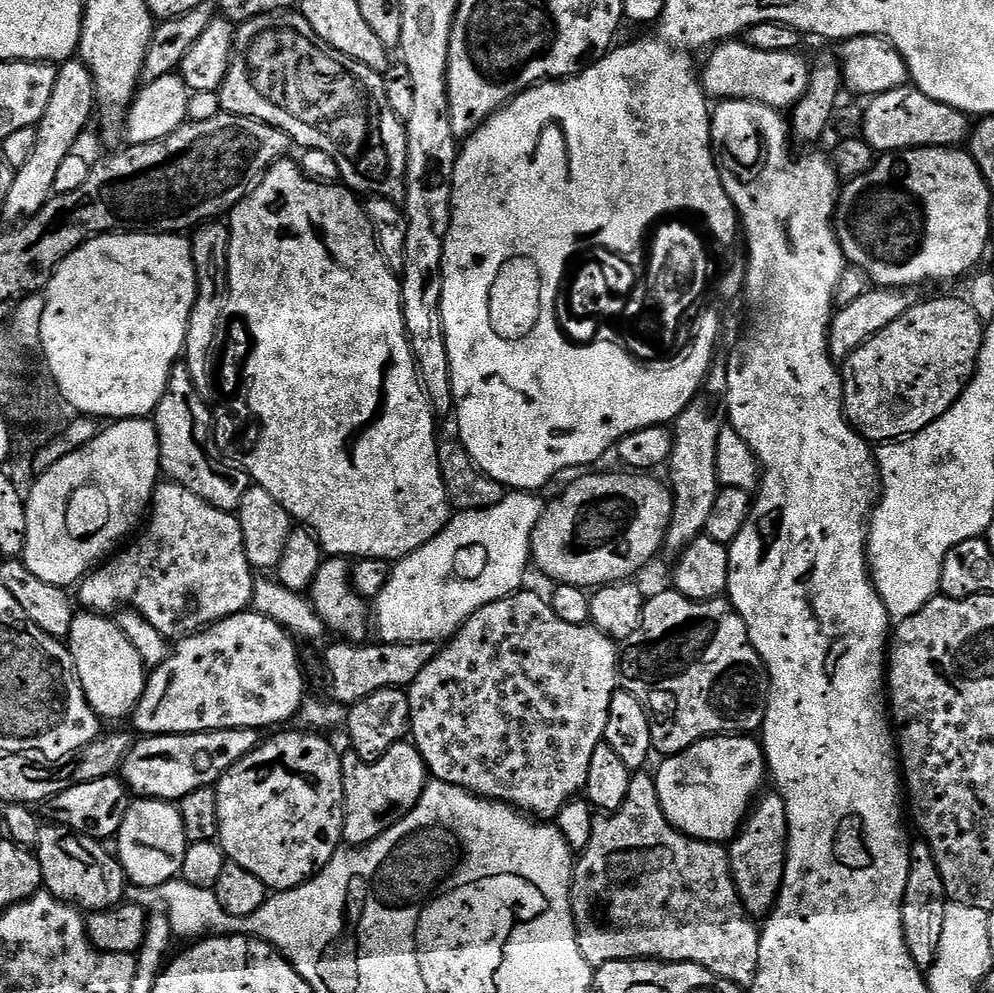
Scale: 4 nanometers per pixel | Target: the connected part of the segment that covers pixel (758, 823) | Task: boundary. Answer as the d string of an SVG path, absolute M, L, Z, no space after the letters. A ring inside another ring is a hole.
M779 792L761 795L753 803L741 829L727 845L728 865L732 881L740 895L742 906L753 918L767 917L776 906L784 881L784 867L788 861L788 819L786 802Z

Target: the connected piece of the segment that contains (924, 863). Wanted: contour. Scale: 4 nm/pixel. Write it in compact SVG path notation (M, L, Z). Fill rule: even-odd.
M920 838L909 847L910 874L906 878L906 894L902 898L902 930L906 938L906 946L910 950L910 958L921 970L931 969L936 961L938 946L942 942L942 926L946 922L946 910L949 906L946 886L942 882L942 874L938 874L938 862L934 862L934 854L924 839Z

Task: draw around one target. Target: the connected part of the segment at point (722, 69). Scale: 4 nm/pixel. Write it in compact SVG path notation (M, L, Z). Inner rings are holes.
M733 38L725 40L707 53L708 61L702 64L702 83L705 96L713 101L721 100L753 100L777 110L791 110L806 94L812 70L809 61L800 57L799 51L783 52L782 50L754 50L746 42Z

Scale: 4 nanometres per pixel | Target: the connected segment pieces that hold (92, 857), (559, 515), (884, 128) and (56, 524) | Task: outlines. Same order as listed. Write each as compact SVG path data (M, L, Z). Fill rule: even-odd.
M49 823L41 827L34 851L42 866L43 887L54 898L65 900L85 913L115 909L125 899L124 867L116 856L106 854L101 841L62 828L59 824Z
M619 470L620 472L600 472L597 476L584 476L581 480L576 480L553 504L549 503L545 507L540 521L536 523L535 530L532 531L532 555L531 559L552 579L556 584L569 584L578 586L585 590L595 590L605 584L619 584L627 581L635 572L640 572L658 553L663 549L664 536L668 533L668 527L672 521L672 493L663 483L659 484L652 474L633 474L628 470Z
M915 86L871 97L863 111L862 139L876 154L905 152L907 148L955 148L963 145L970 135L970 120L965 113L922 94Z
M140 420L136 428L125 444L94 439L35 477L36 485L26 492L26 542L22 553L30 574L50 582L50 586L71 589L71 584L79 585L133 535L132 527L140 515L142 520L149 511L162 472L155 423Z

